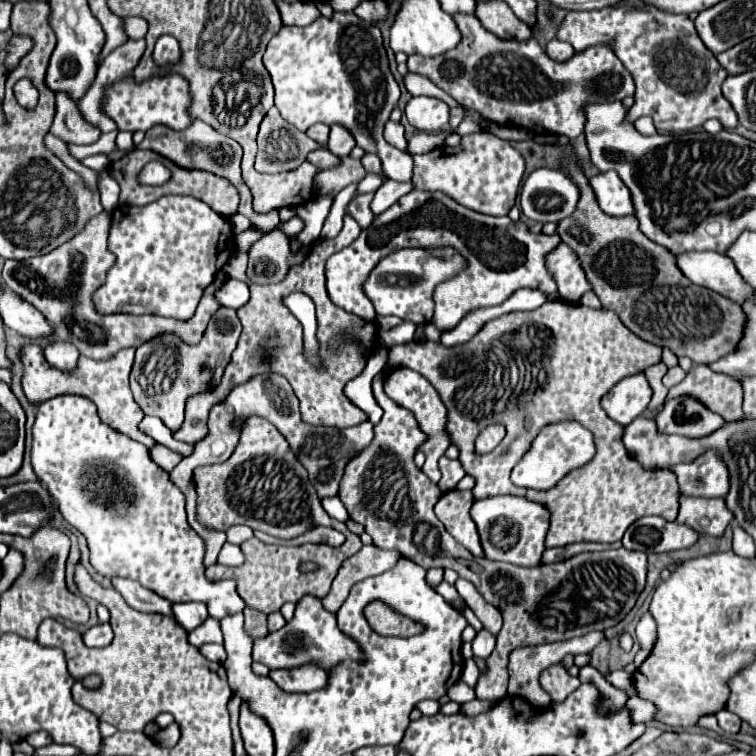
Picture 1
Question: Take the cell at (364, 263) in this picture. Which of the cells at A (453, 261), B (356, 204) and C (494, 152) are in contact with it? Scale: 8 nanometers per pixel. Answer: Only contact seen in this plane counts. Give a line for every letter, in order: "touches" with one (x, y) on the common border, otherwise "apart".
A: touches (435, 287)
B: touches (370, 224)
C: touches (459, 203)

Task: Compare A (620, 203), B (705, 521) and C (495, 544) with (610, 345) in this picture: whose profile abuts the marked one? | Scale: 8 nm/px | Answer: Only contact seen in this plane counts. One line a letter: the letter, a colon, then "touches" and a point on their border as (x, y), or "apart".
A: apart
B: touches (678, 508)
C: touches (529, 500)

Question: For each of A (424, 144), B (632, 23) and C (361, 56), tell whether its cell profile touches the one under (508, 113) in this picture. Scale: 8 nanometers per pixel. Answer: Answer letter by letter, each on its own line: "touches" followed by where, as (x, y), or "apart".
A: apart
B: touches (617, 58)
C: apart

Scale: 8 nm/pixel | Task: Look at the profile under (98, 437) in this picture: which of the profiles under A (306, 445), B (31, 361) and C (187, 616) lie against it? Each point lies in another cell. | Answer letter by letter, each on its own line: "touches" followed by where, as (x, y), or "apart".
A: touches (184, 508)
B: touches (99, 416)
C: touches (195, 601)

